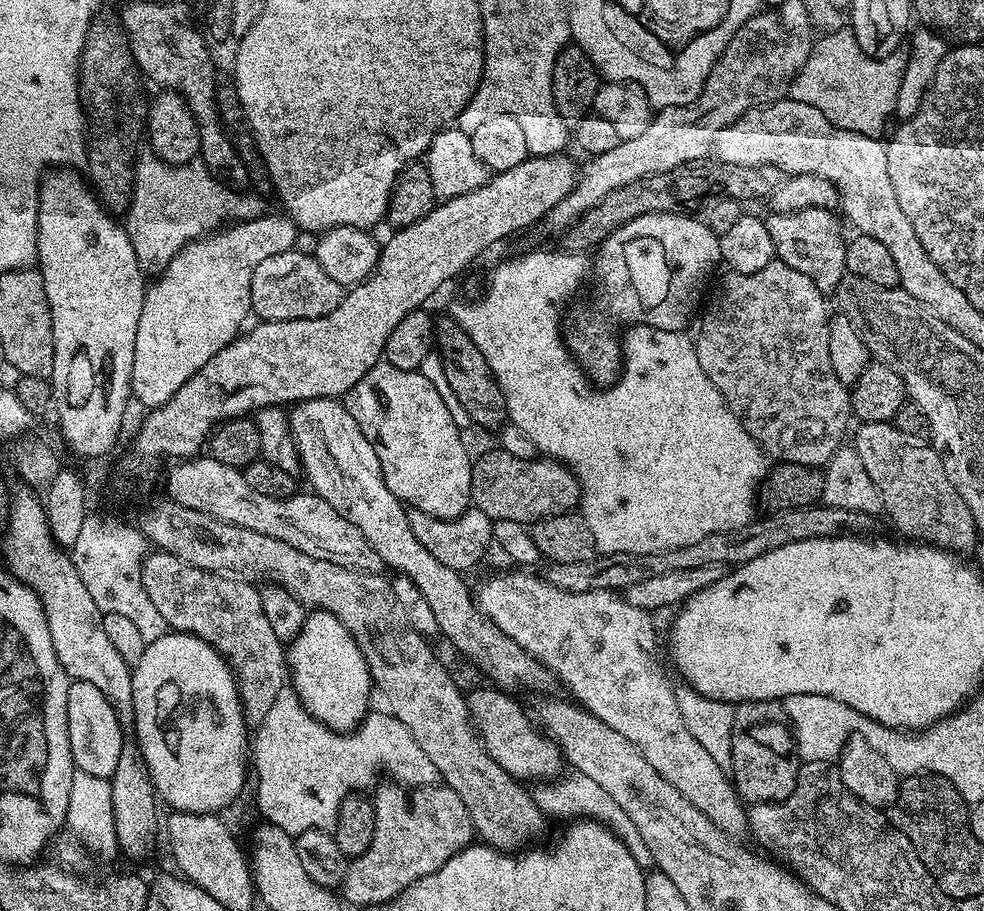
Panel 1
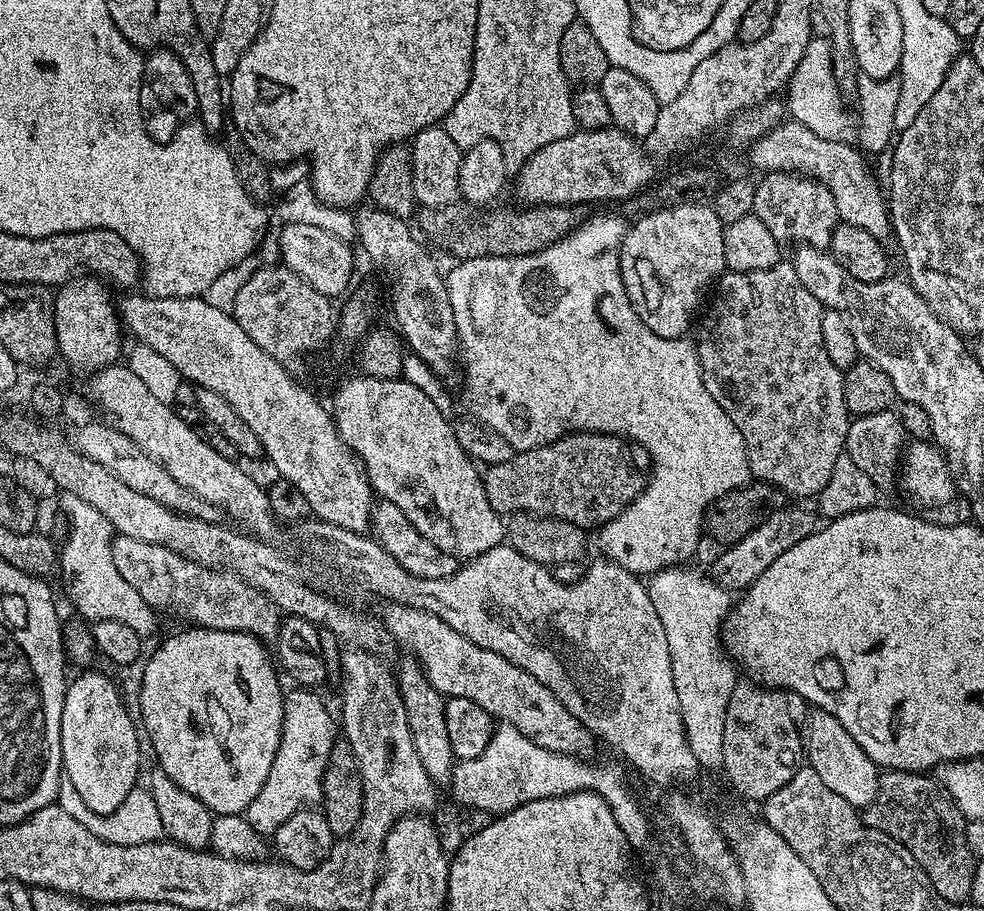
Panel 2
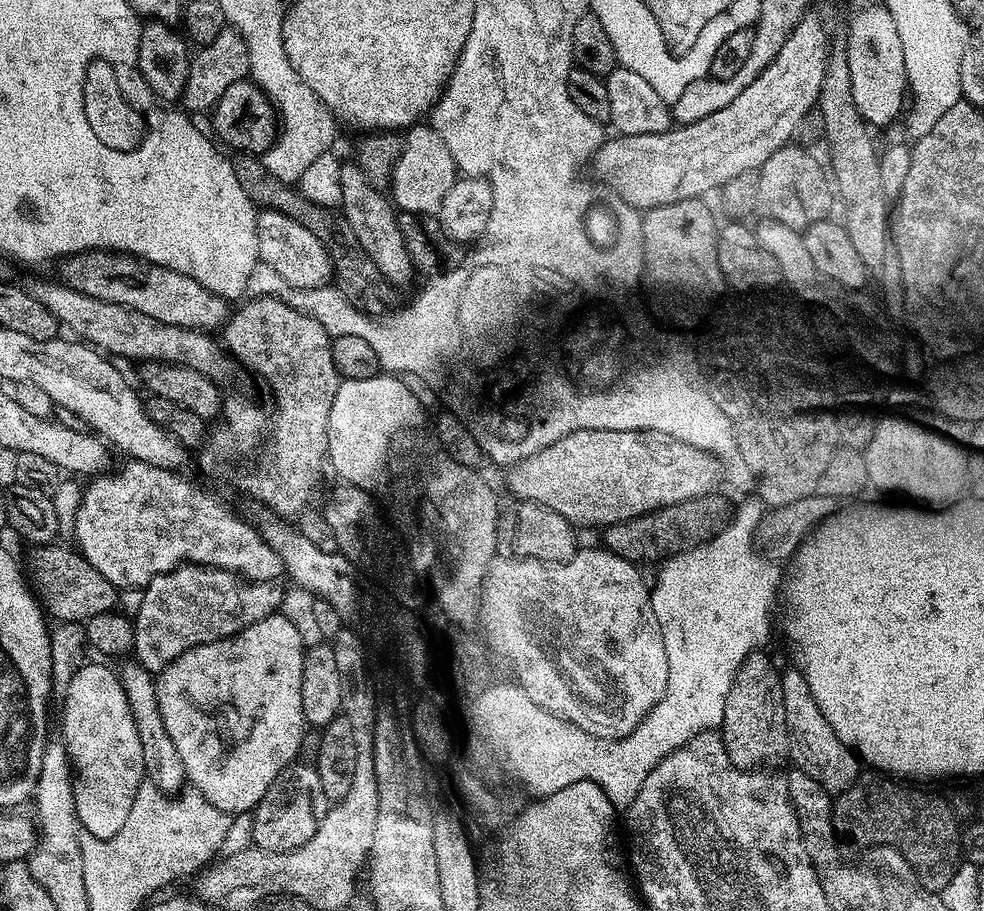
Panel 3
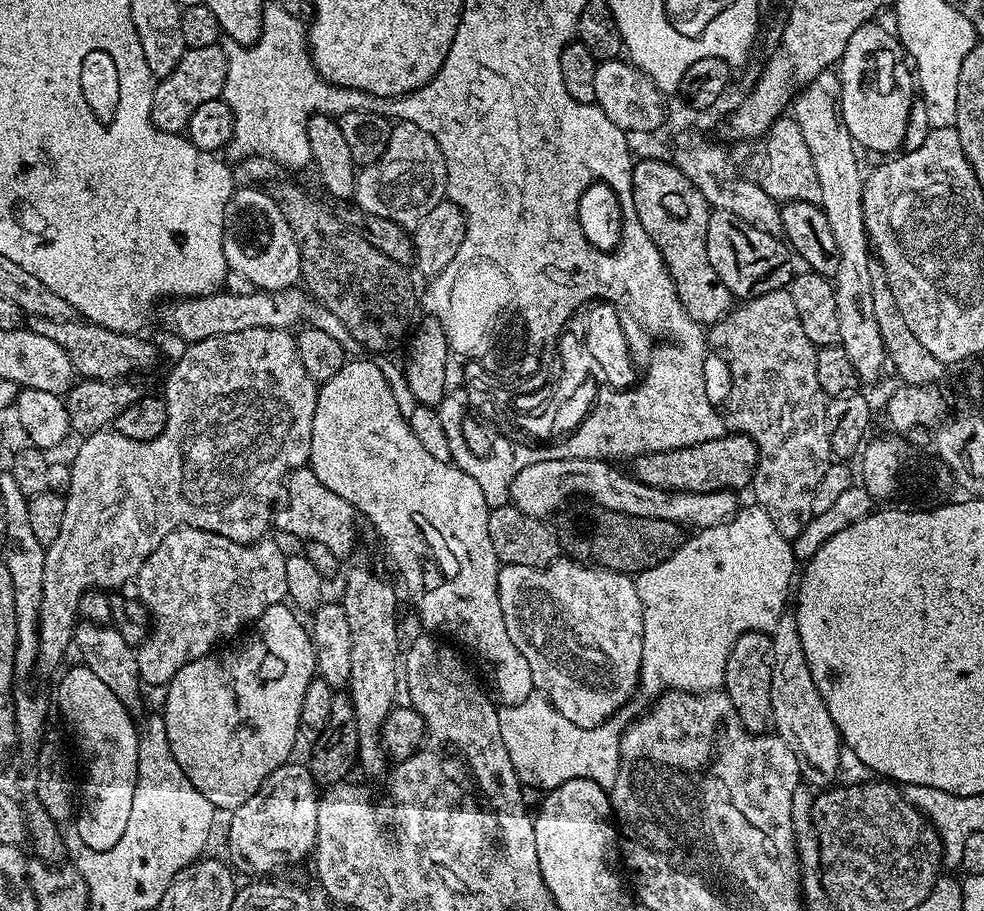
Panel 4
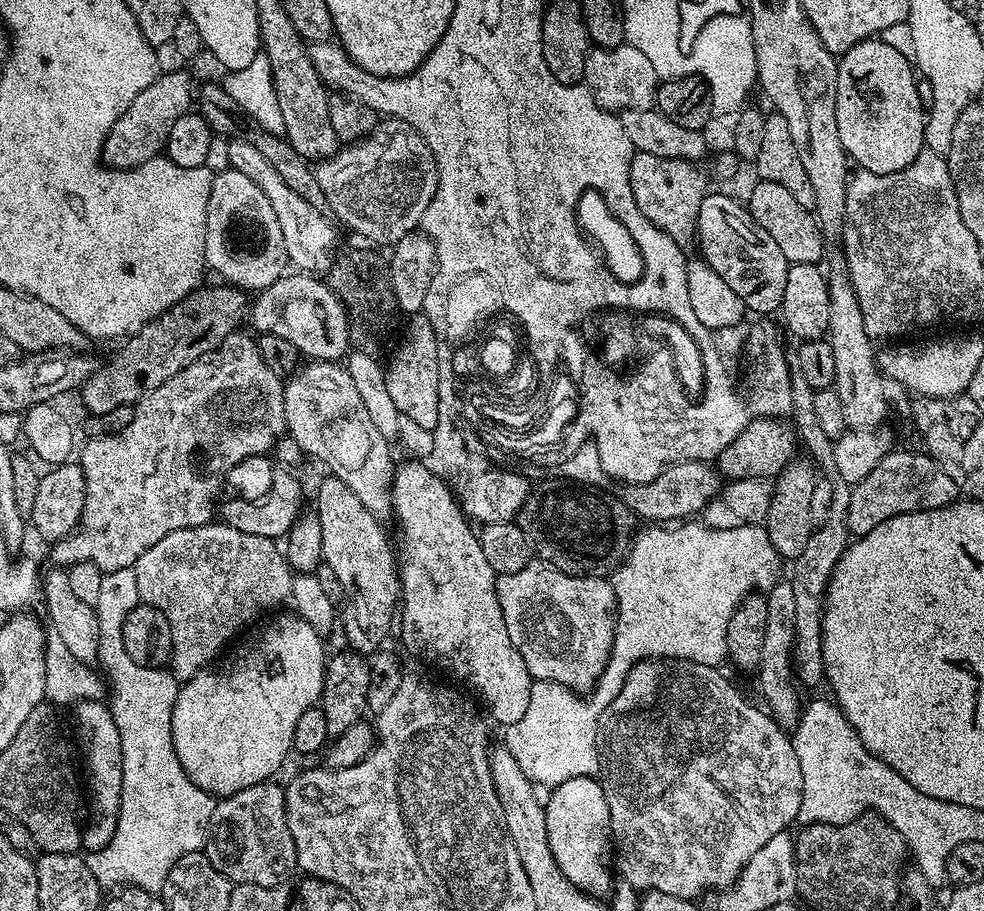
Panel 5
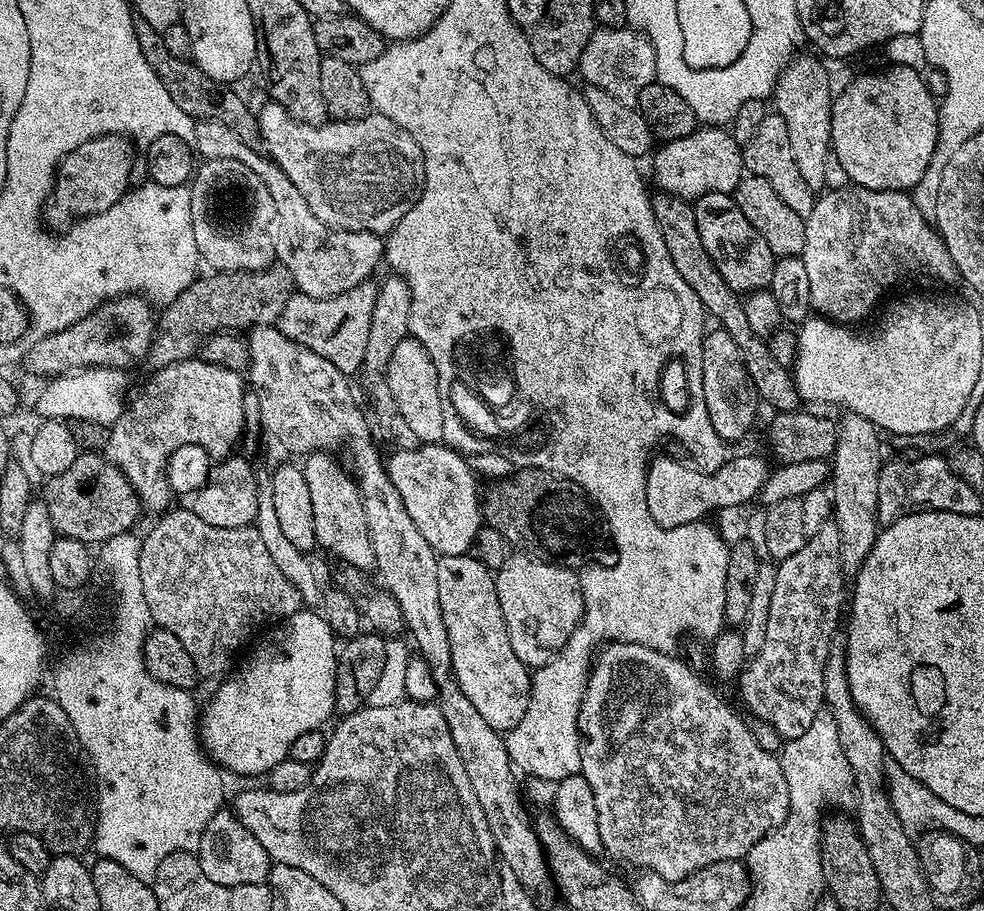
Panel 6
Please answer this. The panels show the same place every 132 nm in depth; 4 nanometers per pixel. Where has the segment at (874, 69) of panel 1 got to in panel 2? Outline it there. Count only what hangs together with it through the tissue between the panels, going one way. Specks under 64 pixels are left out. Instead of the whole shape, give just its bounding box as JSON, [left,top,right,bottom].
[786,38,899,153]

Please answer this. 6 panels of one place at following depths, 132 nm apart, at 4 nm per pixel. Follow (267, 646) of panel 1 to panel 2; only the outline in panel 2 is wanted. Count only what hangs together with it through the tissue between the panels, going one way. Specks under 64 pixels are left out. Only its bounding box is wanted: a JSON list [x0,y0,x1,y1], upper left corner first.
[112,535,282,642]

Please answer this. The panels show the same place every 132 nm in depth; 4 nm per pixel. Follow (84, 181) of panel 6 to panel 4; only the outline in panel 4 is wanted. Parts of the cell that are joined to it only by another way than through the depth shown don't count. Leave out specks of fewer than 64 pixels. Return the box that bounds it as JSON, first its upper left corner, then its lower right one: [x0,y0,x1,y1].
[152,43,228,133]

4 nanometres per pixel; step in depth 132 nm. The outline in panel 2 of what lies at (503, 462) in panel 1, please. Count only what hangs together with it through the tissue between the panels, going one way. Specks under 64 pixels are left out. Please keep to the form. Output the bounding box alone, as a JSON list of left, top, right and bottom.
[483,432,646,530]

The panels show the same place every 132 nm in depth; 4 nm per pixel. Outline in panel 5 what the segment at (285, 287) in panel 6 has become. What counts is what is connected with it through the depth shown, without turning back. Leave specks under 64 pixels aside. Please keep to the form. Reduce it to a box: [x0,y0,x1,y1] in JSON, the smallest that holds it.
[78,282,250,416]

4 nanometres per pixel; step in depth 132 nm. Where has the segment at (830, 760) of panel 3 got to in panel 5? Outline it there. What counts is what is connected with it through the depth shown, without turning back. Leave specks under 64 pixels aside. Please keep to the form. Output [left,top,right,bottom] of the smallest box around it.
[760,582,802,730]

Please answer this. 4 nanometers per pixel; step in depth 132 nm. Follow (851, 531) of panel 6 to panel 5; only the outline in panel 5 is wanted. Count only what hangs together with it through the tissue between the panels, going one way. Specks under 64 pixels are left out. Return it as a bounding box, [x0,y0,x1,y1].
[826,270,888,429]

